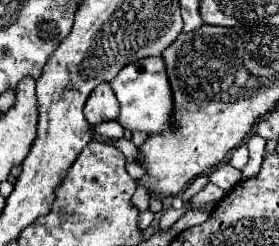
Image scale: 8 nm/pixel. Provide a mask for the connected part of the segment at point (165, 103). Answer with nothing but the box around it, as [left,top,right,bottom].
[110,55,174,135]

